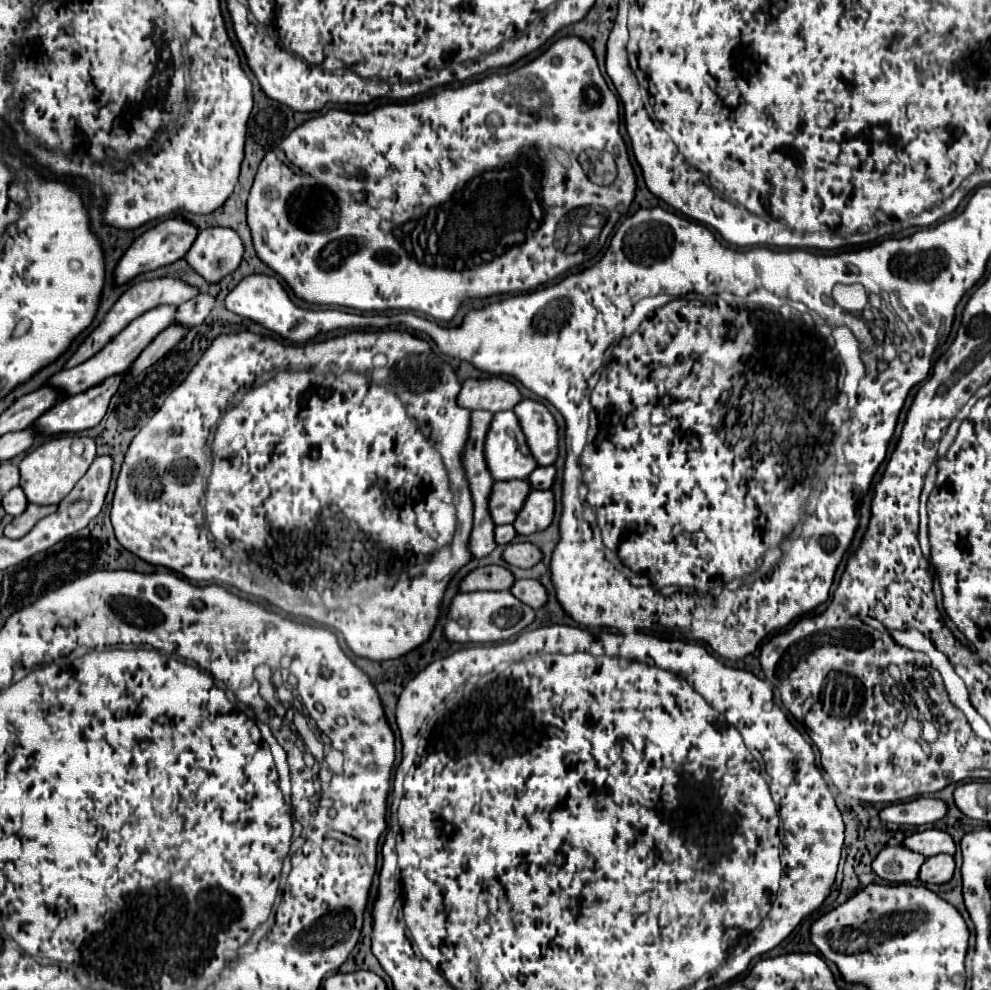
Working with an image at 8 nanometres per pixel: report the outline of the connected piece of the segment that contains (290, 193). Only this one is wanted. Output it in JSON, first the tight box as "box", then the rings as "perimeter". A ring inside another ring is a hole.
{"box":[248,35,636,323],"perimeter":[[[576,35],[560,37],[546,51],[542,51],[538,57],[518,67],[516,71],[510,71],[506,75],[492,73],[482,81],[474,81],[458,89],[440,89],[434,95],[414,103],[386,103],[366,113],[330,109],[324,115],[320,113],[296,127],[296,131],[292,131],[292,135],[288,135],[288,139],[280,143],[280,151],[284,151],[290,165],[270,157],[270,161],[274,163],[262,163],[258,167],[254,185],[248,195],[248,227],[252,233],[254,251],[274,273],[278,273],[290,285],[298,299],[304,299],[312,305],[348,307],[360,313],[384,313],[404,309],[426,313],[436,321],[448,323],[468,299],[486,299],[492,295],[516,295],[534,291],[536,287],[596,257],[620,217],[628,215],[628,209],[636,197],[636,173],[630,163],[626,143],[620,135],[618,99],[610,91],[606,79],[598,69],[592,45]],[[590,147],[614,155],[618,167],[614,183],[596,185],[590,179],[584,179],[578,155]],[[556,149],[568,153],[570,167],[564,167],[556,159]]]}

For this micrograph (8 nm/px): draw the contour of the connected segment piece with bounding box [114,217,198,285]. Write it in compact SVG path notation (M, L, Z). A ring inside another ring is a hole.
M180 217L178 219L168 219L164 223L158 223L156 227L148 229L142 237L138 237L130 245L130 249L122 255L120 263L114 269L114 283L124 285L124 283L128 283L130 279L134 279L140 273L154 271L154 269L158 269L162 265L168 265L168 263L174 263L176 259L182 259L186 255L188 247L192 245L192 241L196 239L196 235L198 235L198 229L194 225L190 225L188 221L180 219Z

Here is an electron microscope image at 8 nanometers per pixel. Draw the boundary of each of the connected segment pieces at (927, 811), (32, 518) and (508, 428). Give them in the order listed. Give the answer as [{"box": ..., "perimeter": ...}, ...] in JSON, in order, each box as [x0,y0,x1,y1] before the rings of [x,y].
[{"box":[880,797,946,825],"perimeter":[[[918,797],[910,801],[890,803],[880,811],[882,821],[902,823],[902,825],[924,825],[934,823],[946,815],[946,803],[934,797]]]},{"box":[4,505,58,539],"perimeter":[[[28,505],[28,509],[20,515],[20,517],[14,517],[10,525],[6,525],[4,529],[4,535],[10,537],[10,539],[20,539],[24,537],[42,517],[54,513],[58,507],[56,505]]]},{"box":[484,411,536,481],"perimeter":[[[512,411],[496,413],[484,441],[486,467],[494,481],[528,479],[536,469],[524,433]]]}]

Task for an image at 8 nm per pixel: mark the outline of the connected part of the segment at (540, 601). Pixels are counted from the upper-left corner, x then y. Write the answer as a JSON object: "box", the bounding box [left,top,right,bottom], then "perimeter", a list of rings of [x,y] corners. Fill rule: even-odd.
{"box":[510,579,546,609],"perimeter":[[[516,579],[510,593],[532,609],[540,609],[546,603],[546,589],[532,579]]]}

